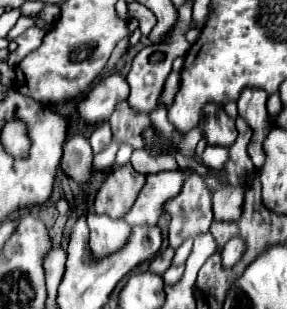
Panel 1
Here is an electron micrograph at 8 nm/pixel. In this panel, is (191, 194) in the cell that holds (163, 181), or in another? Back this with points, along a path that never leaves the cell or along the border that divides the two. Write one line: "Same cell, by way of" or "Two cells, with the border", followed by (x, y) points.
Two cells, with the border (163, 211), (164, 205), (171, 198), (174, 198), (175, 196), (177, 196), (179, 192), (181, 192), (184, 181), (188, 178), (188, 175), (190, 173)

